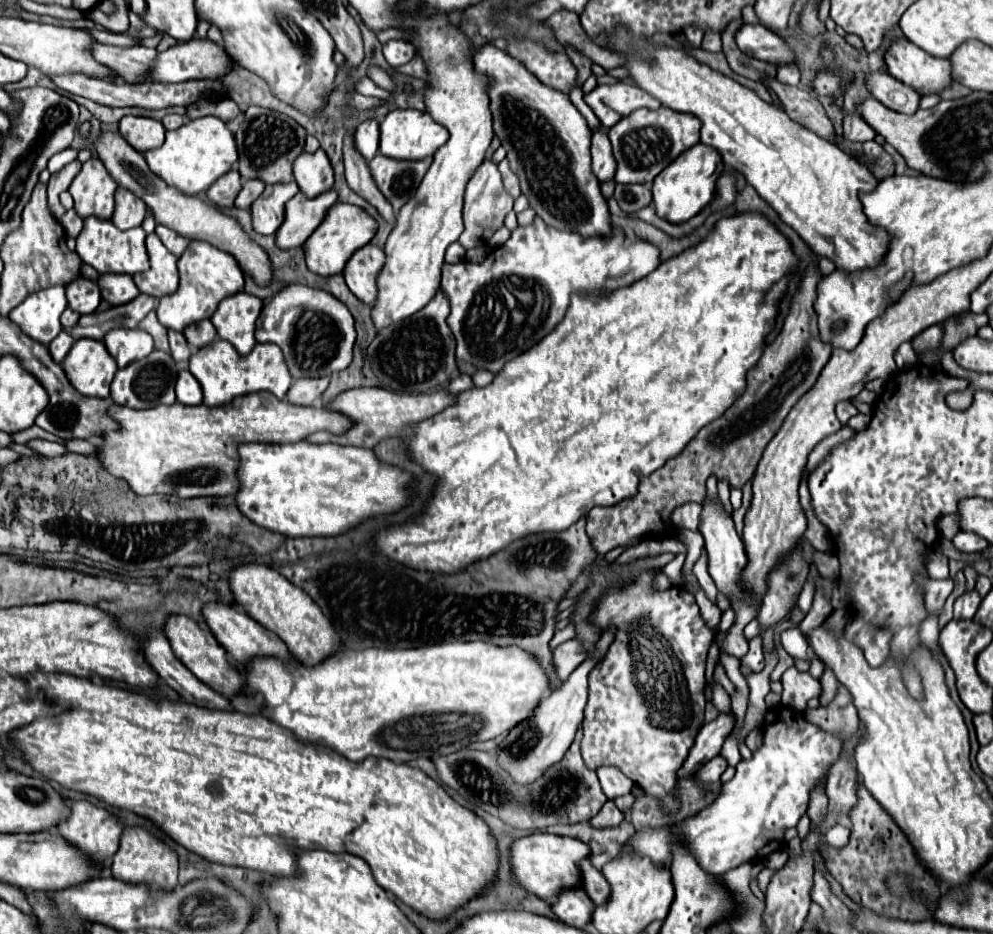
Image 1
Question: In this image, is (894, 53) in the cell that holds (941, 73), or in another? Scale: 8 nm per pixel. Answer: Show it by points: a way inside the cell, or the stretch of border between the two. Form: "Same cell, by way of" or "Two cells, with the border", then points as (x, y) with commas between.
Same cell, by way of (928, 72), (917, 63)

